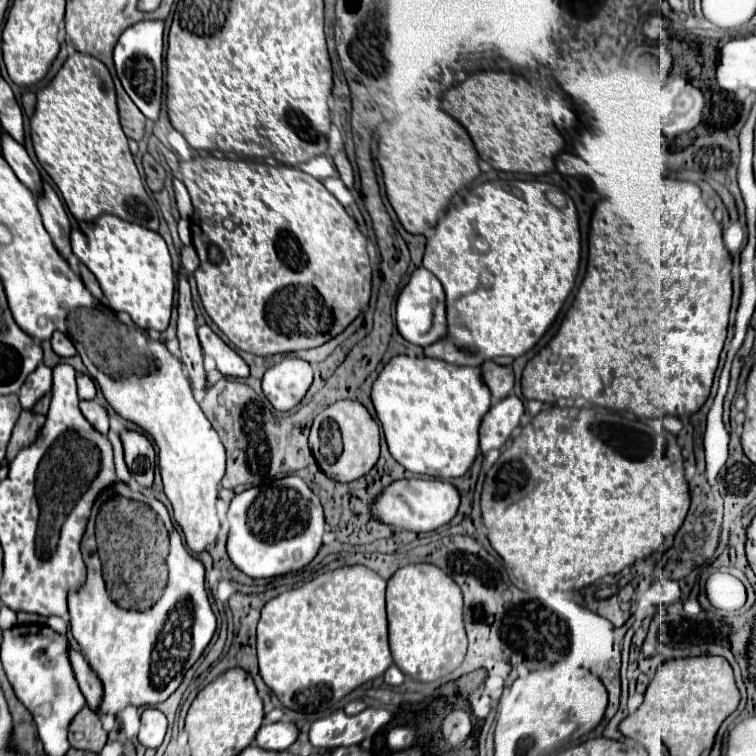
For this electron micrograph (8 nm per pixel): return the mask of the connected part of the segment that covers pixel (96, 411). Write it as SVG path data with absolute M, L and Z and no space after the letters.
M81 401L79 403L81 413L85 415L85 419L103 435L107 435L109 431L109 415L105 411L105 407L101 407L97 401Z

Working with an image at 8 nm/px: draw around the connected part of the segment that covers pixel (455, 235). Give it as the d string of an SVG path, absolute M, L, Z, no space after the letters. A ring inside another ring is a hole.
M489 181L475 187L475 195L479 197L475 205L453 209L439 219L439 223L435 225L435 235L427 241L423 267L435 273L435 277L443 283L447 295L449 327L445 337L425 349L425 355L471 367L479 367L481 363L497 357L515 359L527 353L555 321L575 285L575 275L581 259L581 235L577 211L571 197L565 195L565 205L557 207L547 199L547 189L557 187L541 181ZM495 243L499 243L497 265L501 267L489 267L489 279L487 283L481 283L481 279L477 279L477 265L475 269L471 269L467 263L467 251L477 249L479 259L485 257L485 253L491 251L491 245Z

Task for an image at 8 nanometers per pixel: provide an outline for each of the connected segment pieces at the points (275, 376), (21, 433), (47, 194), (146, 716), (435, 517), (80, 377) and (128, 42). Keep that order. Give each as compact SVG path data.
M283 359L263 375L263 393L277 411L293 409L307 393L313 381L313 369L303 359Z
M21 411L21 417L13 429L13 435L11 435L11 441L7 447L7 457L5 457L7 463L11 463L13 457L21 449L25 449L27 445L31 445L31 441L37 439L43 423L45 423L43 415L33 415L31 411Z
M43 183L43 195L37 199L37 205L43 217L43 225L49 231L55 249L59 251L63 259L69 259L71 257L71 241L69 241L71 223L63 209L61 199L53 191L53 187L49 187L47 183Z
M147 707L143 709L141 715L141 729L139 729L139 743L151 749L157 749L165 737L167 731L167 719L165 715L155 709L155 707Z
M399 479L373 499L371 513L375 521L383 521L391 527L401 527L407 531L435 531L449 523L459 509L459 493L449 481L439 479Z
M77 373L77 391L79 391L79 399L95 399L95 383L89 375L85 373Z
M143 21L129 27L115 45L115 67L123 89L139 107L139 111L151 119L159 119L161 109L161 51L163 51L163 21Z

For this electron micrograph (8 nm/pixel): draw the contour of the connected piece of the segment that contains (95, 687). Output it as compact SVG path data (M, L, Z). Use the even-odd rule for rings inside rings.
M71 649L69 655L71 655L71 665L73 665L73 671L75 671L77 683L81 687L81 693L87 699L87 707L97 713L99 705L101 705L101 695L103 695L101 679L97 677L97 673L93 673L91 665L85 661L85 657L79 651Z

